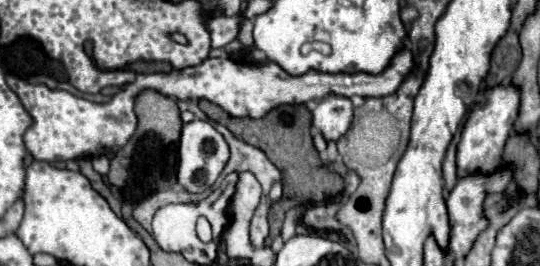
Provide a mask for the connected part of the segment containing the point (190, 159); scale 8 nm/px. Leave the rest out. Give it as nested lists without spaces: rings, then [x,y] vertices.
[[[194,119],[184,123],[180,137],[180,165],[178,165],[178,183],[182,183],[192,193],[202,193],[214,185],[224,165],[228,163],[228,145],[224,137],[206,121]]]

